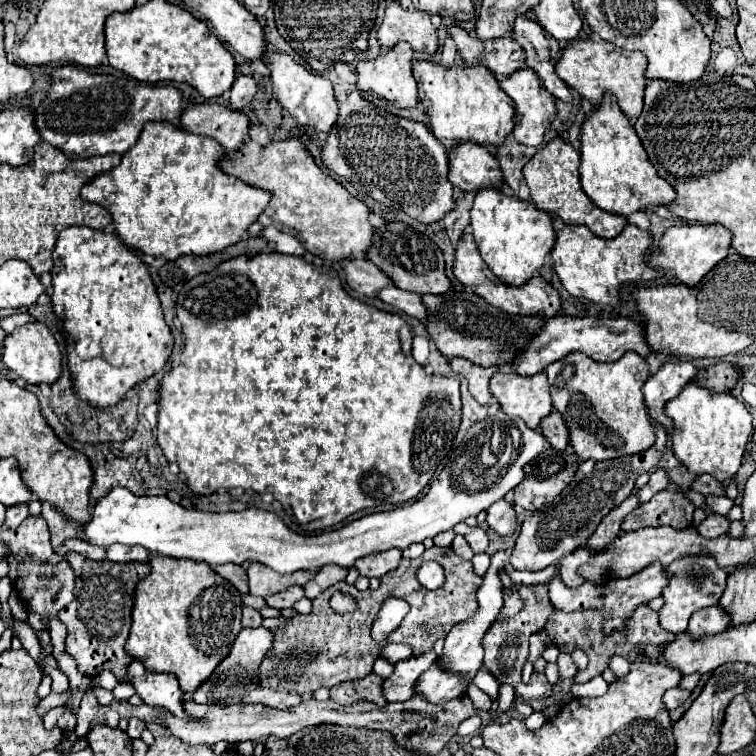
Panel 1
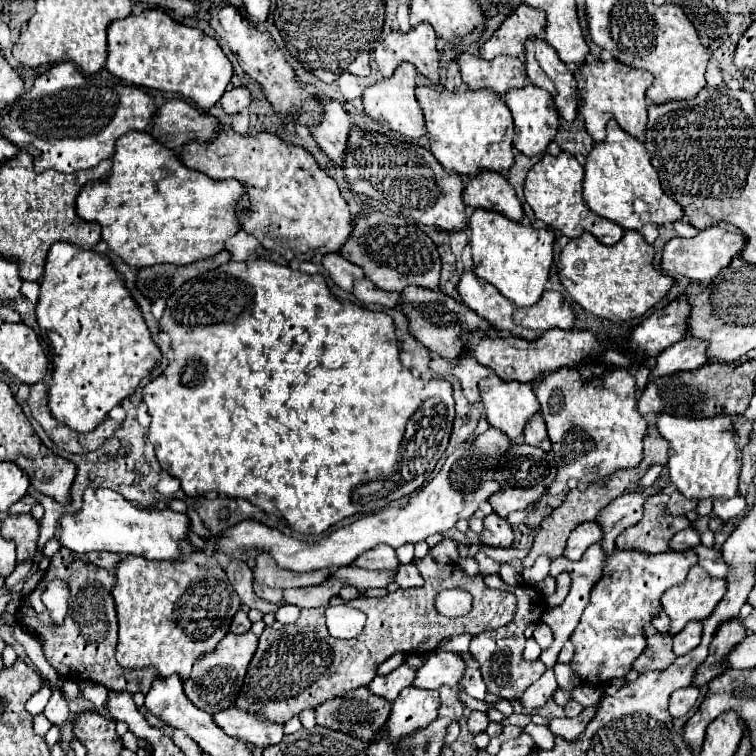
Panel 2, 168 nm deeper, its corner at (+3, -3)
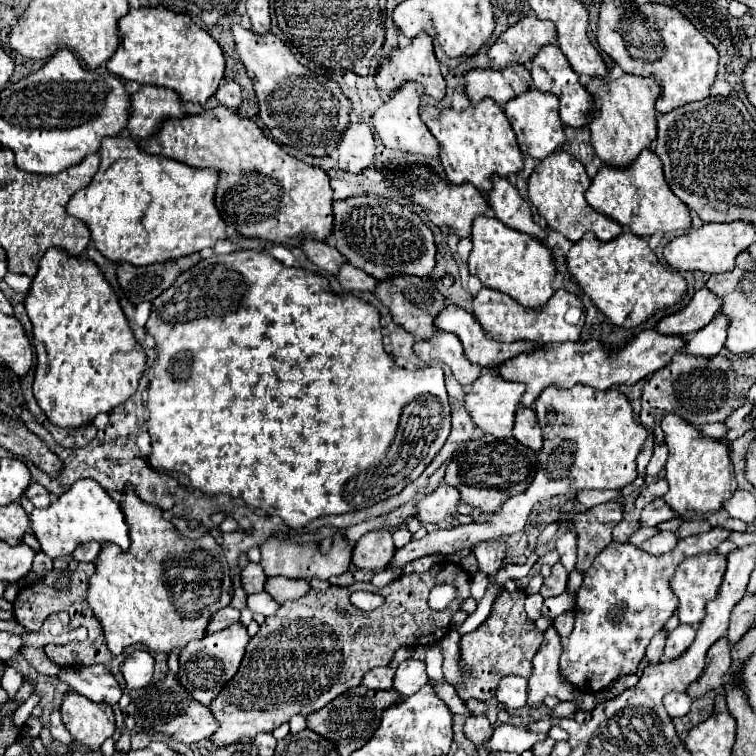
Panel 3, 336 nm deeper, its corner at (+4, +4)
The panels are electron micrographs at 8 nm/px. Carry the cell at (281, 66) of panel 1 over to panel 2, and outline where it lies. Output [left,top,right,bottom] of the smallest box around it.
[314,100,352,166]

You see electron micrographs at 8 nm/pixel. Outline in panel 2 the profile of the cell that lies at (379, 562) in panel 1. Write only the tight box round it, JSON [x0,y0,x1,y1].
[354,546,398,570]

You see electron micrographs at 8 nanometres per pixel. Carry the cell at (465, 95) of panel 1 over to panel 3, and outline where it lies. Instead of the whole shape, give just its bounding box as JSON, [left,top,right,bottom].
[421,99,523,193]

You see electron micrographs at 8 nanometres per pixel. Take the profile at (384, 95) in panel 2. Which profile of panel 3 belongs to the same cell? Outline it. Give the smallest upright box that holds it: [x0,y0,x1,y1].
[373,81,437,157]

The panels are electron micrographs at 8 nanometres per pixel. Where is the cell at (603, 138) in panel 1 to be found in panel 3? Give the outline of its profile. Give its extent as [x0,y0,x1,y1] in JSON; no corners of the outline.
[585,149,691,237]

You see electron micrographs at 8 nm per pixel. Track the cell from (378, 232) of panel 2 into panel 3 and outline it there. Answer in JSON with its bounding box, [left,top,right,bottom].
[329,195,435,281]

